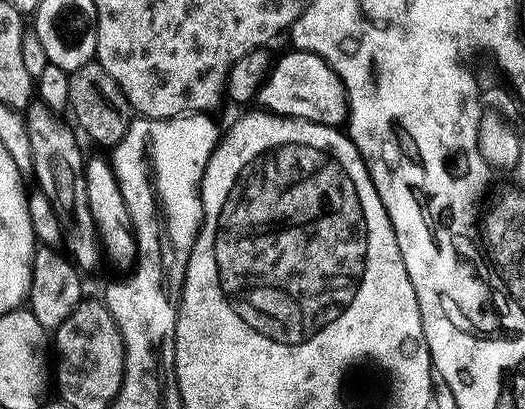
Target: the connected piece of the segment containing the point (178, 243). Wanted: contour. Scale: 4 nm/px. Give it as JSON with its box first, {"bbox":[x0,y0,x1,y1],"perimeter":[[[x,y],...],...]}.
{"bbox":[155,114,219,253],"perimeter":[[[186,114],[184,116],[172,116],[170,120],[161,120],[161,128],[157,128],[157,173],[159,174],[159,178],[155,181],[155,187],[157,189],[157,199],[159,201],[160,207],[163,209],[163,232],[167,237],[168,243],[171,245],[173,243],[173,248],[177,252],[184,253],[186,251],[187,246],[191,246],[193,243],[197,241],[197,231],[201,228],[201,219],[205,216],[205,211],[203,210],[203,206],[201,205],[201,179],[203,178],[203,174],[205,173],[205,167],[207,166],[207,162],[211,158],[211,154],[214,152],[216,148],[219,146],[219,131],[217,132],[217,124],[212,120],[212,115],[209,114]]]}

